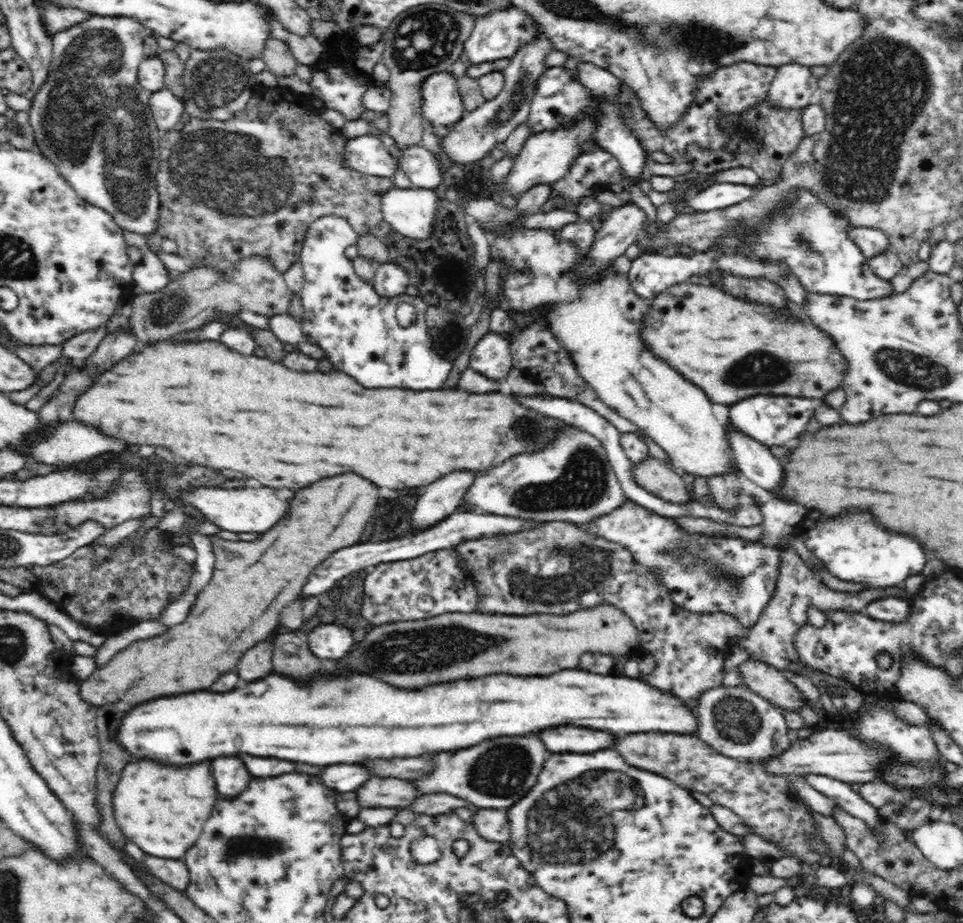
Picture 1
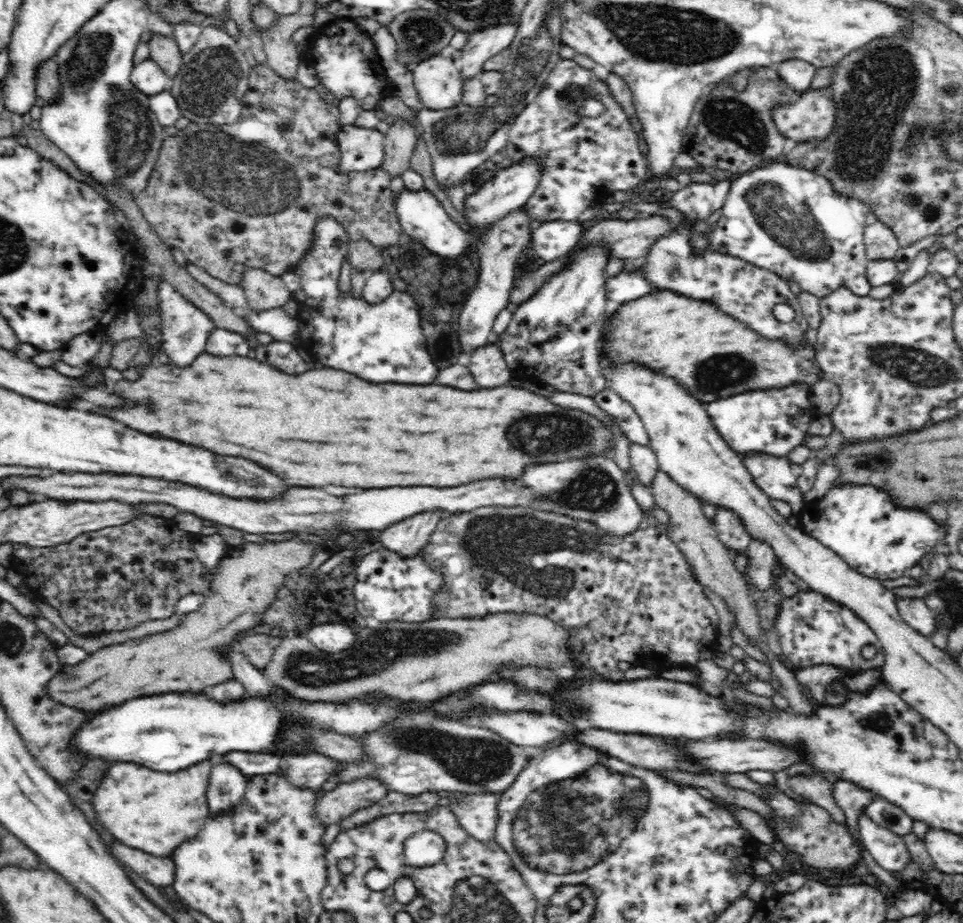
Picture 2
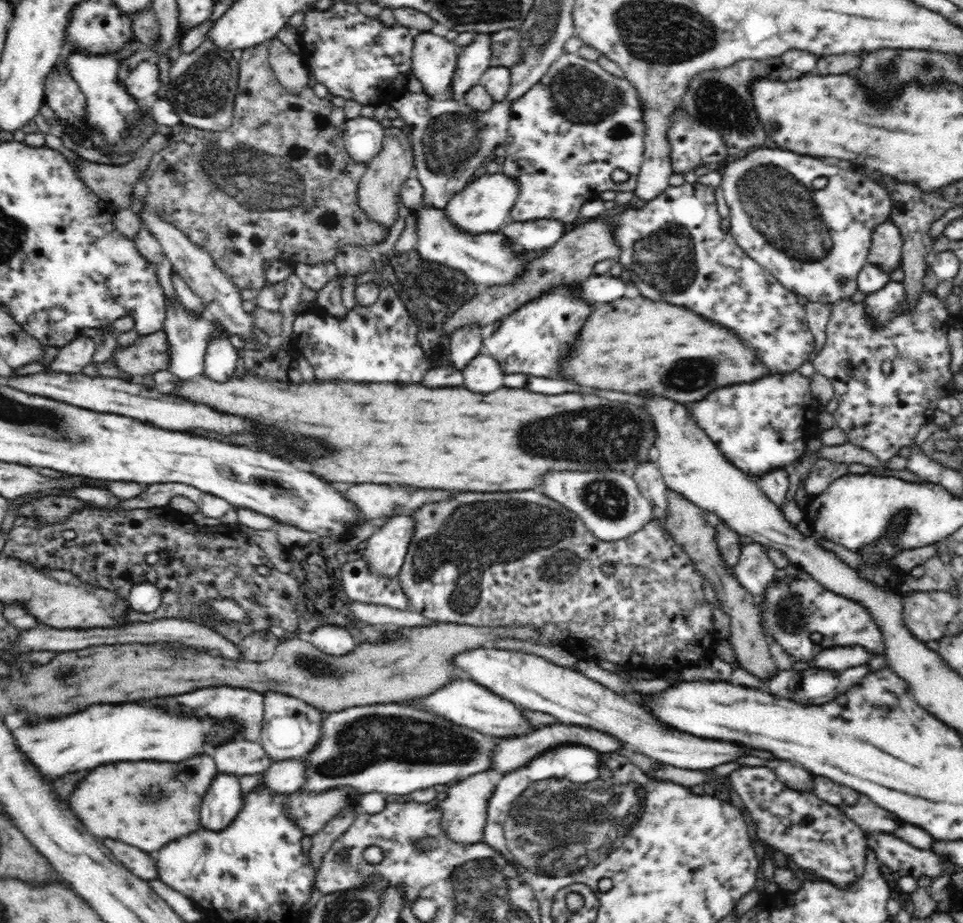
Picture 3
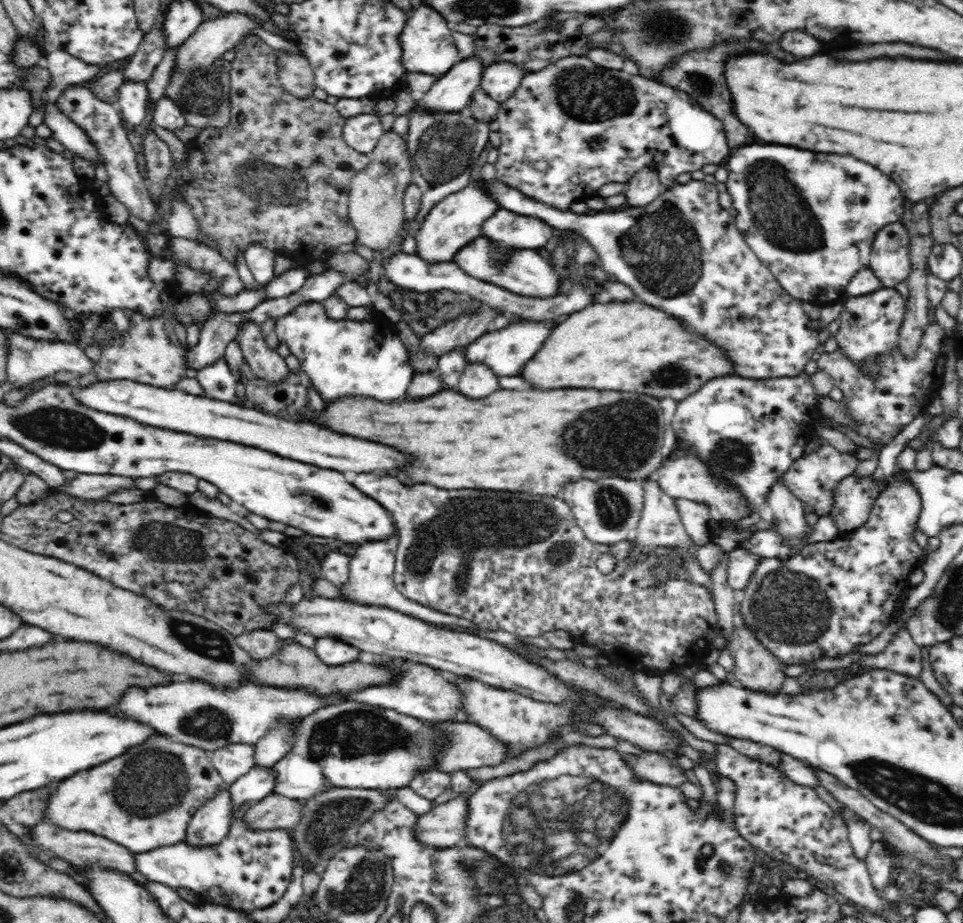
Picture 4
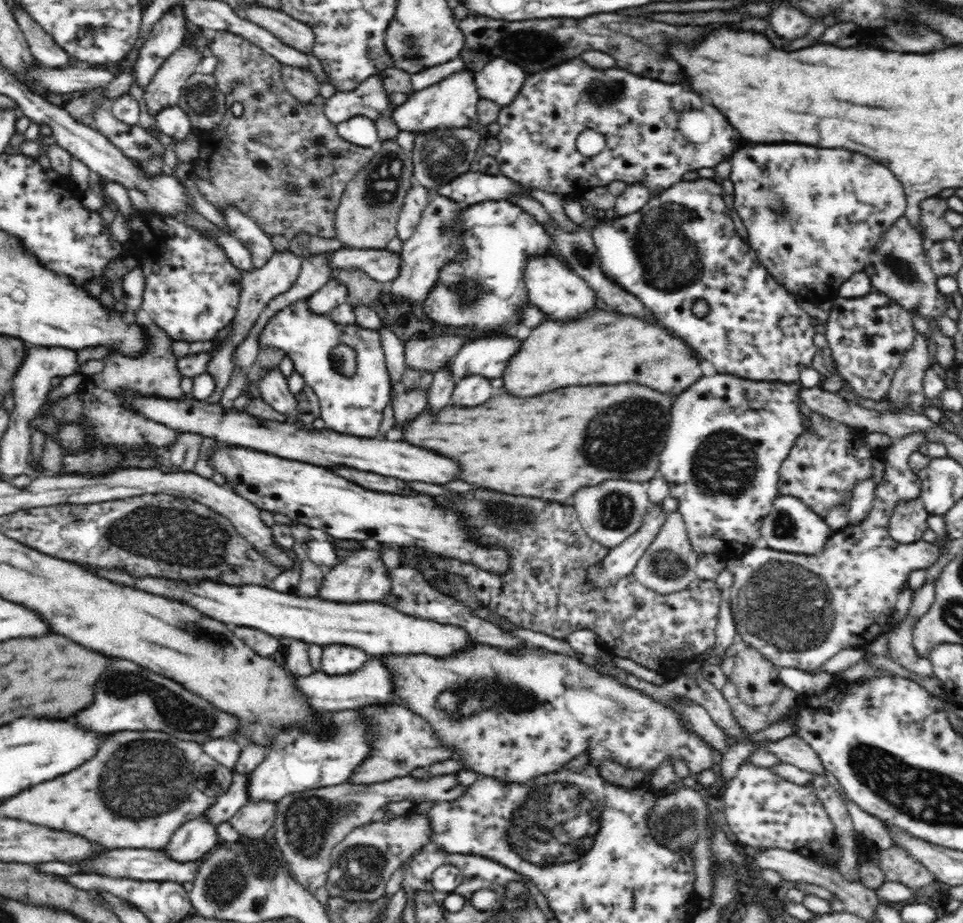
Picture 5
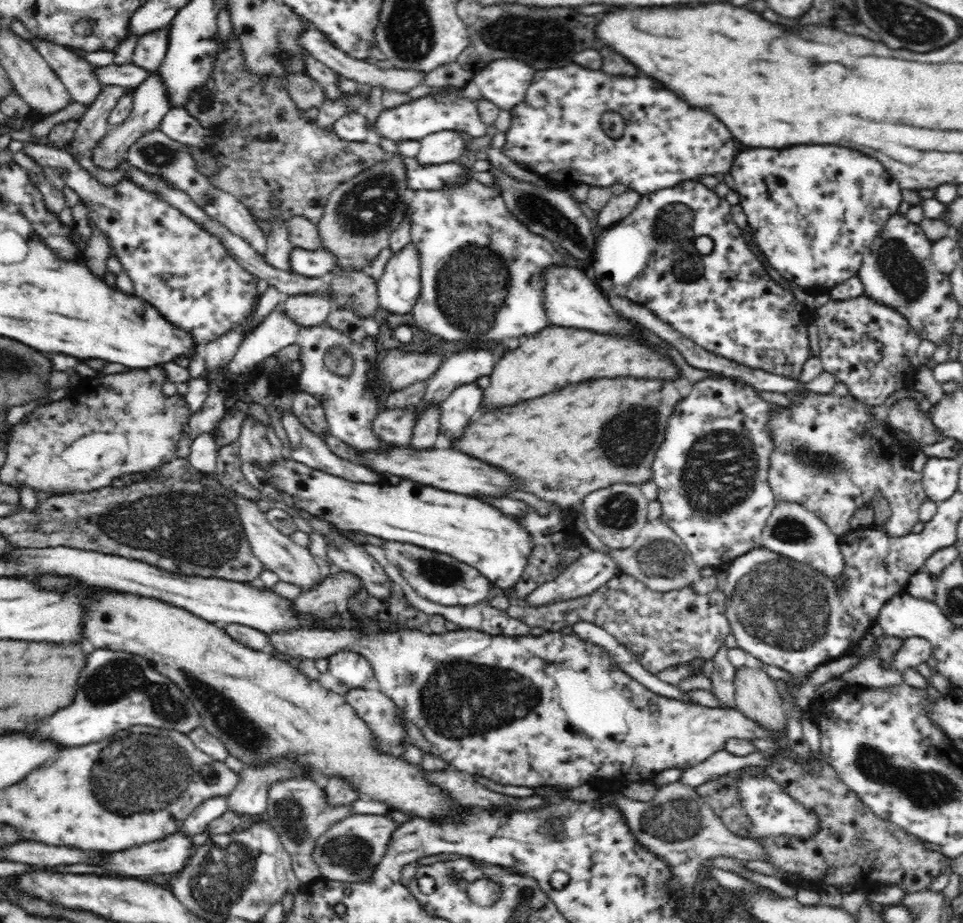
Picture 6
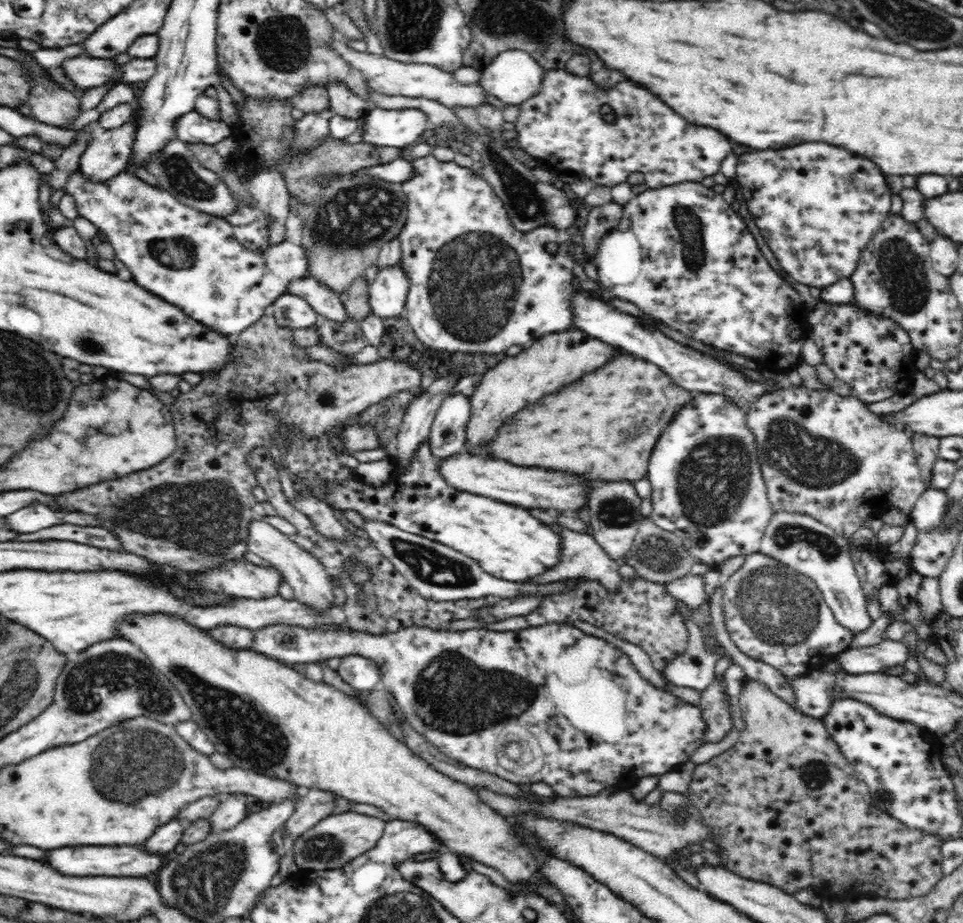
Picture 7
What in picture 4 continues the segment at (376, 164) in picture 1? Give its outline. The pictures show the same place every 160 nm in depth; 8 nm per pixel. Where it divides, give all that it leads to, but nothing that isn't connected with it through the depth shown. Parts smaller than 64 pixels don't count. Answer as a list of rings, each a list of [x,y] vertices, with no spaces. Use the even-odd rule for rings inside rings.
[[[374,113],[358,114],[358,116],[347,118],[342,128],[346,144],[364,154],[376,148],[384,133],[380,117]]]

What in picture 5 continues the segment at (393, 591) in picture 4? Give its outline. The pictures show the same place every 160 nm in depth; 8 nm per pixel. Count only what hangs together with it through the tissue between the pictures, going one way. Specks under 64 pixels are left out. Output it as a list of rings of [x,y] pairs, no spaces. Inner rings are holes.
[[[379,545],[372,550],[357,548],[350,556],[326,571],[318,597],[339,603],[378,603],[378,600],[382,600],[386,594],[390,594],[392,579],[389,576],[389,568],[386,568],[382,561],[380,547]]]

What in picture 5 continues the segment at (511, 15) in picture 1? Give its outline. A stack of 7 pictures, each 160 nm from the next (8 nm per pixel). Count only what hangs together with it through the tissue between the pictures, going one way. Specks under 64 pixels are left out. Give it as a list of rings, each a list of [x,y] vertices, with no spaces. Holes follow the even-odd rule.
[[[466,70],[455,72],[428,88],[415,91],[402,104],[393,109],[392,119],[401,131],[428,132],[442,128],[471,128],[478,130],[477,120],[478,102],[481,97],[474,84],[474,72]]]

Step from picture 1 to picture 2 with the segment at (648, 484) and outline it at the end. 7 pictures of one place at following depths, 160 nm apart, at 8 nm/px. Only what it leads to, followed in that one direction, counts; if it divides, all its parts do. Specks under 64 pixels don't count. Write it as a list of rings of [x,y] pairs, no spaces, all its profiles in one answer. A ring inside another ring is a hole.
[[[662,470],[656,472],[649,490],[655,498],[656,506],[670,515],[666,524],[667,534],[682,551],[682,554],[687,557],[690,568],[696,573],[698,582],[702,586],[711,588],[726,602],[730,611],[735,614],[735,620],[740,630],[747,636],[752,645],[756,645],[754,643],[756,640],[764,638],[764,631],[761,629],[755,605],[757,595],[752,593],[750,584],[748,584],[746,578],[742,577],[742,573],[738,572],[738,568],[735,567],[728,549],[718,538],[714,525],[704,515],[699,498],[674,483],[674,480],[671,480],[670,476],[666,475]]]

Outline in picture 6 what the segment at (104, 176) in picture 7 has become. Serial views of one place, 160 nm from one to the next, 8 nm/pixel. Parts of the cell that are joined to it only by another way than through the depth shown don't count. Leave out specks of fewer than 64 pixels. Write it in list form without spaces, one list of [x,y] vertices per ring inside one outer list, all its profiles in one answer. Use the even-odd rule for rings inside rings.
[[[152,73],[134,89],[130,96],[133,99],[133,109],[130,116],[122,124],[115,127],[111,126],[106,136],[102,136],[91,150],[90,159],[96,167],[108,170],[116,169],[119,162],[127,158],[127,152],[133,146],[133,142],[138,140],[144,133],[158,129],[160,121],[171,109],[169,93],[166,91],[166,85],[162,83],[162,77],[158,73]]]

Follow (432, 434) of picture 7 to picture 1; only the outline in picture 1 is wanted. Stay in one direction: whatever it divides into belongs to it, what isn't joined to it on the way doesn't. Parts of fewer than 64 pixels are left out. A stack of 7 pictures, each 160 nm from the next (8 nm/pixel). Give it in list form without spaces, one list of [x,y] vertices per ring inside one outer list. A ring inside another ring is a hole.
[[[486,333],[474,346],[469,357],[470,366],[492,380],[500,380],[506,378],[508,374],[502,374],[504,368],[512,367],[512,353],[510,352],[510,343],[508,343],[508,336],[501,333]]]

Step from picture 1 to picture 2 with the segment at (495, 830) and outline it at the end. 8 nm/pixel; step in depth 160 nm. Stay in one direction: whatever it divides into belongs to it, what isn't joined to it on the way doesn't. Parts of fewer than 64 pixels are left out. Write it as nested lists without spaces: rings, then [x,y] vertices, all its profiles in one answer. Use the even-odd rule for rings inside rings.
[[[464,792],[463,795],[452,795],[448,808],[458,817],[460,826],[470,836],[480,842],[494,839],[498,811],[496,806],[500,794],[493,792]]]

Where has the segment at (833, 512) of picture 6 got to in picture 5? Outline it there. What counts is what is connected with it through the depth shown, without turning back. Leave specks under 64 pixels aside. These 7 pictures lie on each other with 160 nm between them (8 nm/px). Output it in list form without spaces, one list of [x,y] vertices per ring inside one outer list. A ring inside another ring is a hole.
[[[813,411],[809,418],[811,421],[805,421],[804,417],[803,424],[810,424],[811,431],[804,428],[780,468],[778,492],[799,498],[815,514],[825,519],[835,507],[845,505],[849,508],[853,488],[862,480],[872,478],[872,460],[884,460],[887,448],[872,450],[865,441],[866,432],[850,428],[843,422],[830,420]],[[920,496],[906,503],[899,503],[889,523],[889,533],[900,544],[913,543],[914,540],[920,540],[928,530],[928,517]]]

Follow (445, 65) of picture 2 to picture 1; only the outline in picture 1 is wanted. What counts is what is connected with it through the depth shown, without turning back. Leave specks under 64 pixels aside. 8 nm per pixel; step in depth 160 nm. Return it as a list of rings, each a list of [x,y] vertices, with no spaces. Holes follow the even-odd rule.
[[[434,72],[420,86],[423,118],[432,126],[448,128],[465,114],[458,78],[451,72]]]

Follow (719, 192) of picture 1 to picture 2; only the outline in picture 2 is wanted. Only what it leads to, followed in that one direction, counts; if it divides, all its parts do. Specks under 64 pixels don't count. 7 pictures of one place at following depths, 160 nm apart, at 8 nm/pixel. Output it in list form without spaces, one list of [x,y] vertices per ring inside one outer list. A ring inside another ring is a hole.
[[[730,179],[716,181],[714,184],[692,182],[689,185],[682,186],[679,191],[676,191],[669,203],[683,214],[683,218],[685,218],[687,223],[694,220],[706,221],[712,212],[720,210],[723,207],[728,192],[730,192]]]

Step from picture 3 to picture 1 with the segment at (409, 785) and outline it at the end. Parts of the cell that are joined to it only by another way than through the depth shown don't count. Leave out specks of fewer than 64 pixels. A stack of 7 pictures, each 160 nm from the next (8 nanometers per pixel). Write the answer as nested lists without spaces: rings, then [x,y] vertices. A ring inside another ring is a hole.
[[[537,735],[500,736],[470,748],[436,752],[436,756],[430,758],[434,760],[434,770],[424,774],[422,780],[410,780],[410,783],[418,787],[420,794],[446,793],[467,800],[477,808],[506,811],[518,800],[522,800],[530,788],[534,788],[542,764],[549,754],[550,751]]]

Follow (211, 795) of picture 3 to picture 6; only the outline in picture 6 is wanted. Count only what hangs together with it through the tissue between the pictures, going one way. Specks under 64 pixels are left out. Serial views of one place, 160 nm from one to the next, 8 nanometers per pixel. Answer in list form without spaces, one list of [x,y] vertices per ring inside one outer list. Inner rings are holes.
[[[178,831],[154,844],[112,852],[108,854],[110,858],[104,868],[136,878],[153,874],[177,874],[186,866],[195,850],[192,837]]]

